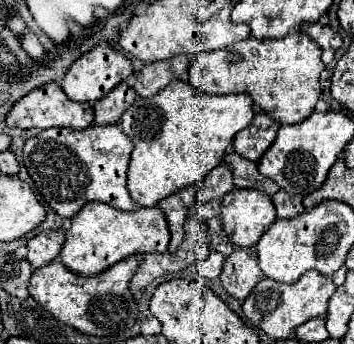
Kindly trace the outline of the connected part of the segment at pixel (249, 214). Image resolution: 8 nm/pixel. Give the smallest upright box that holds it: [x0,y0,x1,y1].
[221,189,275,247]

